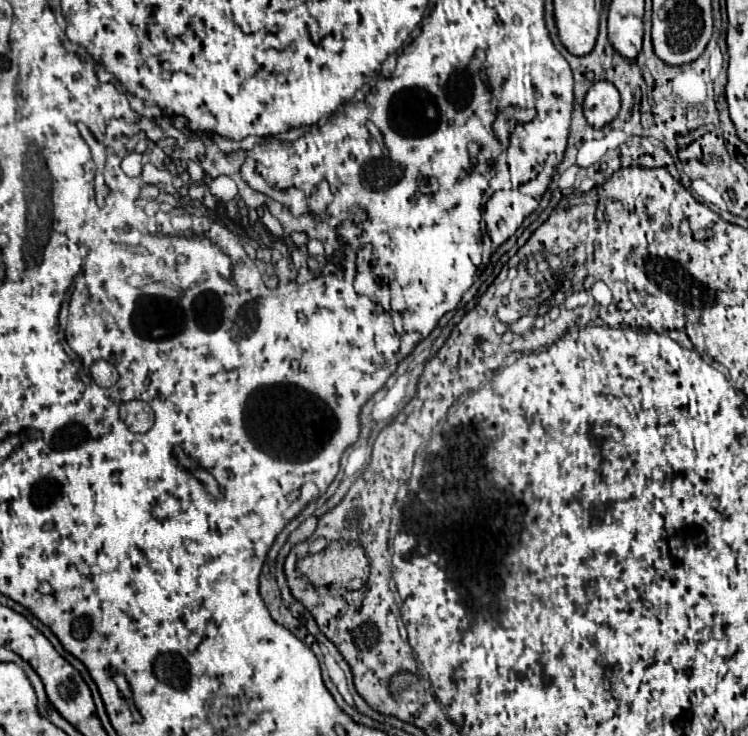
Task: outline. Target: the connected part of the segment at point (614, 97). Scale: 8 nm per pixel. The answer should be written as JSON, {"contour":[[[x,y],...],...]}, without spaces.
{"contour":[[[598,81],[590,87],[584,99],[584,117],[594,129],[602,129],[612,123],[620,111],[618,89],[608,81]]]}

